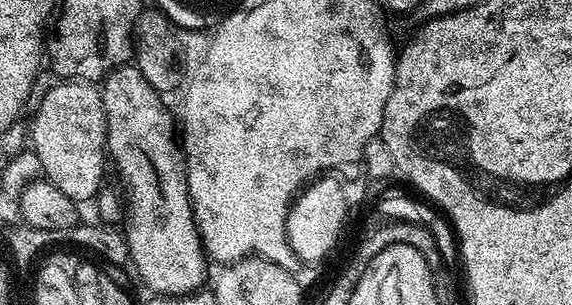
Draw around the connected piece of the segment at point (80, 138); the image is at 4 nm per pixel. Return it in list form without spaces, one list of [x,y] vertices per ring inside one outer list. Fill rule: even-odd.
[[[62,80],[51,85],[40,108],[32,116],[30,144],[41,162],[47,181],[74,202],[84,204],[88,199],[91,201],[103,185],[102,174],[106,165],[106,113],[103,110],[101,91],[95,85],[81,80]]]

